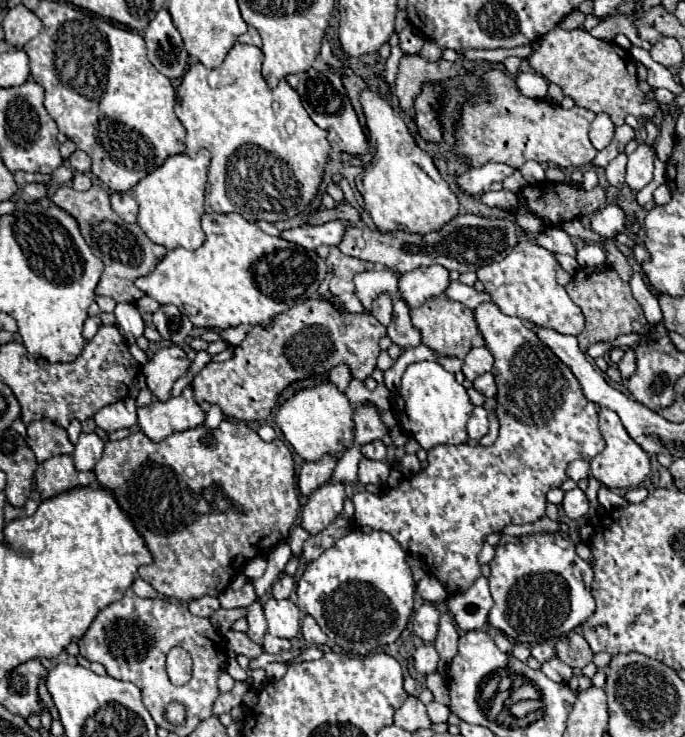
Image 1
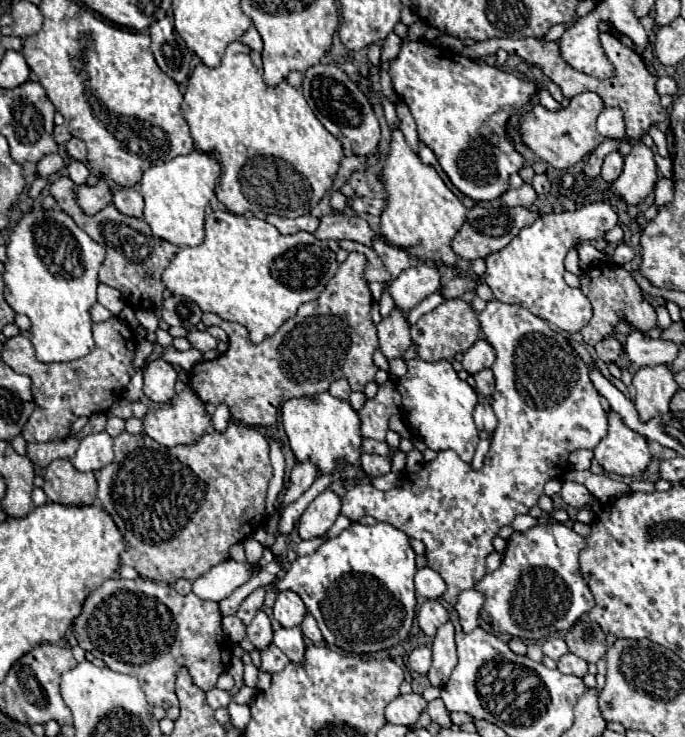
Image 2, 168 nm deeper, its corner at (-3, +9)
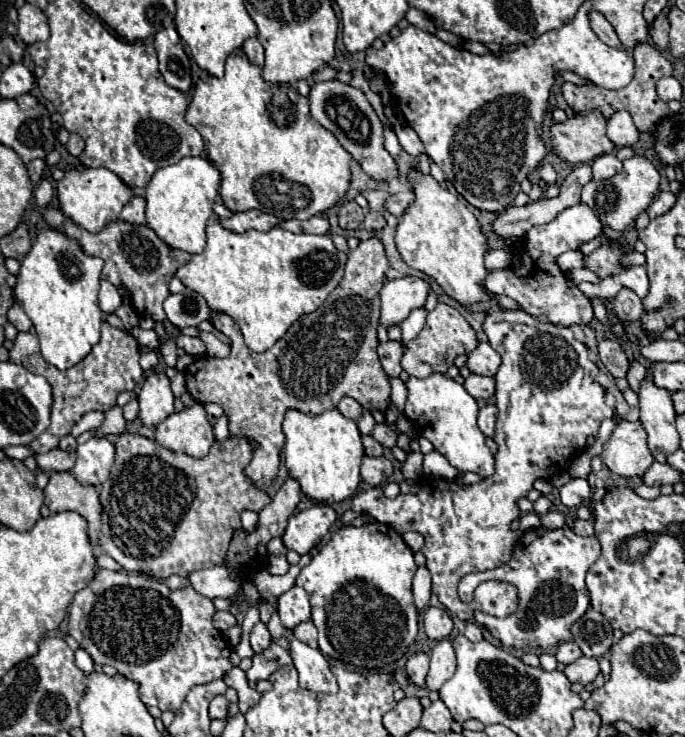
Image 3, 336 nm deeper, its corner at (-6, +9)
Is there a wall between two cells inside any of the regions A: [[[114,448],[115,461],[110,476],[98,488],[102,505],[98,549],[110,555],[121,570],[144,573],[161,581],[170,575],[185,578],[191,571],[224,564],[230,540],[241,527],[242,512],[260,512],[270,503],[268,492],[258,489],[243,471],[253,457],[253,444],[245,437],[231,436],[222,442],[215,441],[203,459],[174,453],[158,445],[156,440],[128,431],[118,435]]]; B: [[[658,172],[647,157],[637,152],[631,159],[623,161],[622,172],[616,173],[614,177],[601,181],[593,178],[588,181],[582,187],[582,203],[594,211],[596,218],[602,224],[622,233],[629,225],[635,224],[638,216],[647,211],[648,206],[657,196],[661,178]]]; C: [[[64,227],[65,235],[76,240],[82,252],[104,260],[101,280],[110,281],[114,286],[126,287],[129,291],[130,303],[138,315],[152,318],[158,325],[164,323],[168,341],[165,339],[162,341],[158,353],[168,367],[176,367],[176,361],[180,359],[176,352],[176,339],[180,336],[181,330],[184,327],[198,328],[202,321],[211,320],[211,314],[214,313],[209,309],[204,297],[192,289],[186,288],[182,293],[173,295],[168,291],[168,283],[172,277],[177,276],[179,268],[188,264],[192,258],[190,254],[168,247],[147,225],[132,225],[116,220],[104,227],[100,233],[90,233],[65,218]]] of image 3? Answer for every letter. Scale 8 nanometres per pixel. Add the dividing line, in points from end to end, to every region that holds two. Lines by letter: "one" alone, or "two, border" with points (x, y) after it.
A: one
B: one
C: two, border (170, 294), (163, 301), (162, 308), (165, 316), (181, 329)

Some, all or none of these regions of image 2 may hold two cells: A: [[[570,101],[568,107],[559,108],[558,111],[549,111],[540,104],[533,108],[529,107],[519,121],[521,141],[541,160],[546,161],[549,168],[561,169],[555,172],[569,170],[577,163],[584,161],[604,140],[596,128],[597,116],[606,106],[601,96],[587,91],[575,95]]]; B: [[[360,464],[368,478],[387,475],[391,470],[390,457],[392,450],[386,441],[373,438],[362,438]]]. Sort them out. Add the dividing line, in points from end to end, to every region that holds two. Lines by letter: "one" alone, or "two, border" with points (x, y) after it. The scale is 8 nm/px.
A: one
B: two, border (362, 452), (376, 454), (389, 457)

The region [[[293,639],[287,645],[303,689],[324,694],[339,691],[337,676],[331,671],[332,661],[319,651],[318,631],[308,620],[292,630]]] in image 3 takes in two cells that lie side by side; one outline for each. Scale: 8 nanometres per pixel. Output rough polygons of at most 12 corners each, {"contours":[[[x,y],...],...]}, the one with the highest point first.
{"contours":[[[311,620],[292,630],[293,639],[319,648],[318,631]],[[307,643],[287,645],[303,689],[339,691],[332,661]]]}

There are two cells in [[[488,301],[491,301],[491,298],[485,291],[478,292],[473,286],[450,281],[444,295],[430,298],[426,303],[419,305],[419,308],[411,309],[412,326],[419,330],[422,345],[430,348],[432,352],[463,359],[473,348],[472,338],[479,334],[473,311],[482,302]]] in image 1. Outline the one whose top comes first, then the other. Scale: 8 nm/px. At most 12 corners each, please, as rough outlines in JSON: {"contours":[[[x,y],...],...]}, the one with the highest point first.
{"contours":[[[450,281],[444,296],[472,311],[491,301],[485,291]],[[444,295],[410,311],[421,343],[463,359],[479,334],[471,308]]]}

